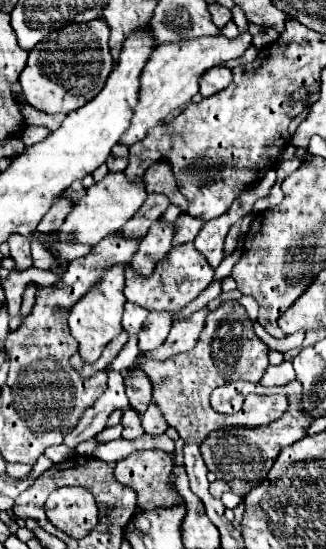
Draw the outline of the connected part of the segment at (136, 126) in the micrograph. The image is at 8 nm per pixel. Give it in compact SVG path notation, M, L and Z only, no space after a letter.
M239 34L235 40L219 36L201 36L171 44L161 44L153 50L149 56L149 62L145 64L145 70L141 70L141 88L139 88L139 104L133 110L131 126L121 136L119 144L133 146L135 142L143 140L147 130L159 122L163 122L173 110L183 108L191 102L191 98L199 92L199 78L205 70L229 62L233 58L239 58L249 46L251 46L251 34Z

